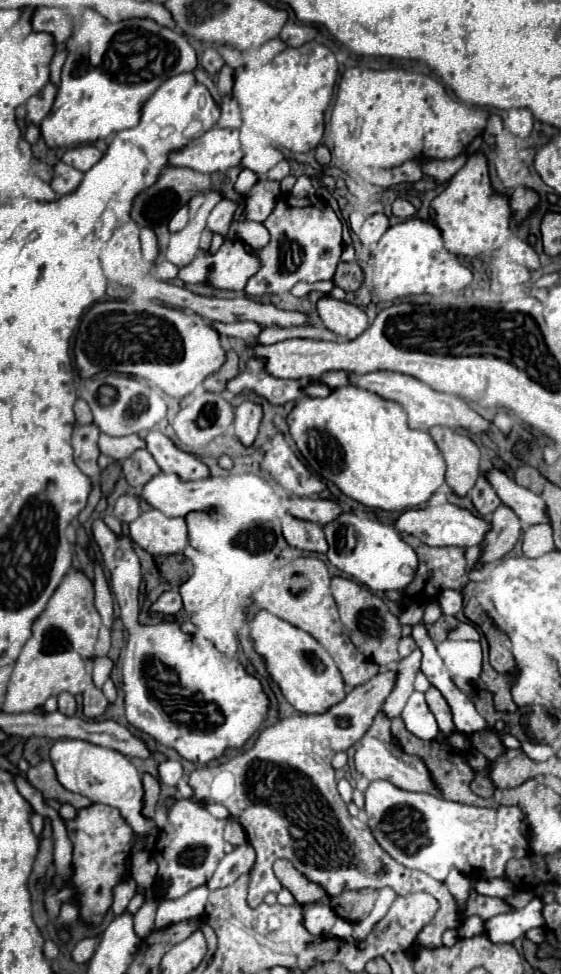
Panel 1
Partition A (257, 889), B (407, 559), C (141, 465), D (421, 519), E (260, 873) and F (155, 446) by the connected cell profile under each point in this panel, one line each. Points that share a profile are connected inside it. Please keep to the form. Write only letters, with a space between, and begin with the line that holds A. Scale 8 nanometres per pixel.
A E
B
C
D
F

